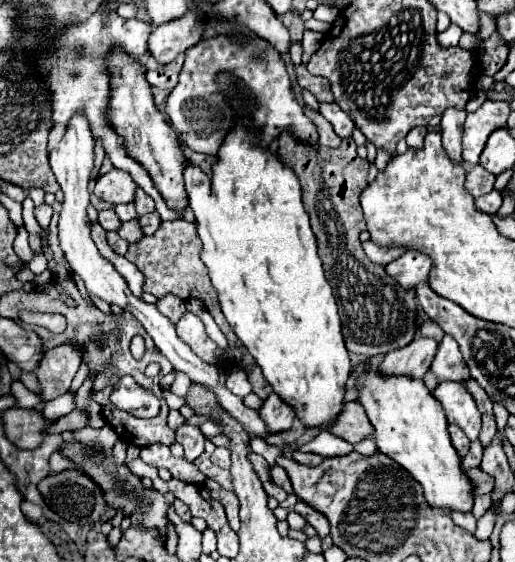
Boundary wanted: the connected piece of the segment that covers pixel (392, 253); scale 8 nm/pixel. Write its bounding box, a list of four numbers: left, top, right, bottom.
[362,240,406,266]

